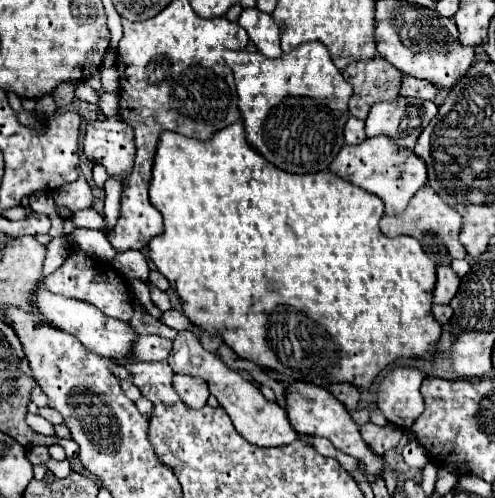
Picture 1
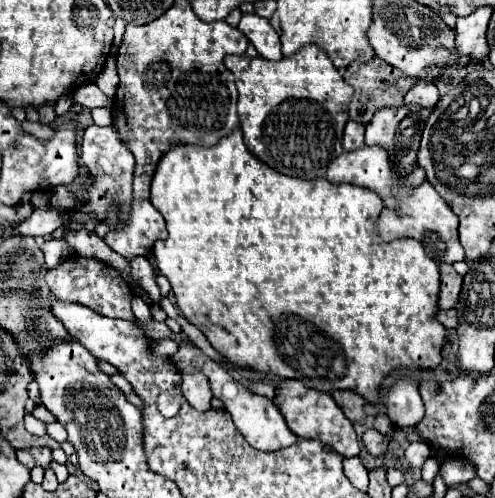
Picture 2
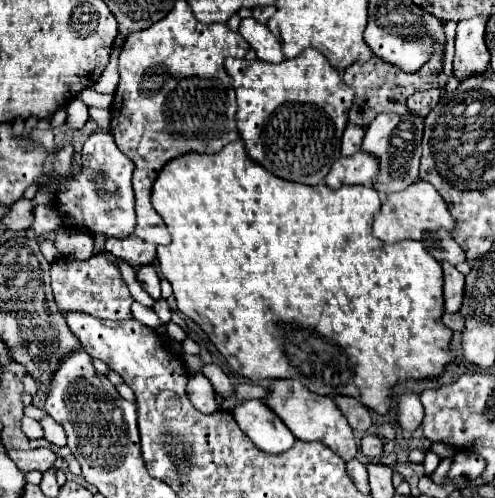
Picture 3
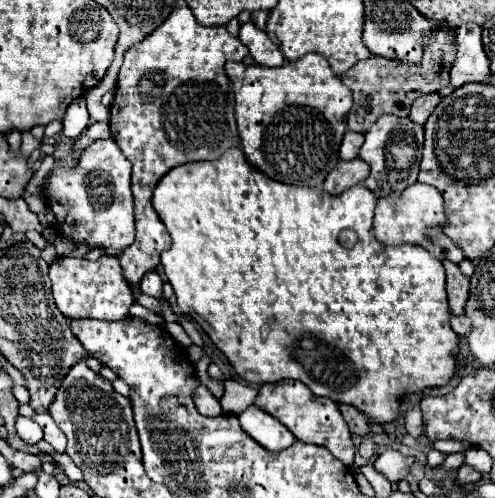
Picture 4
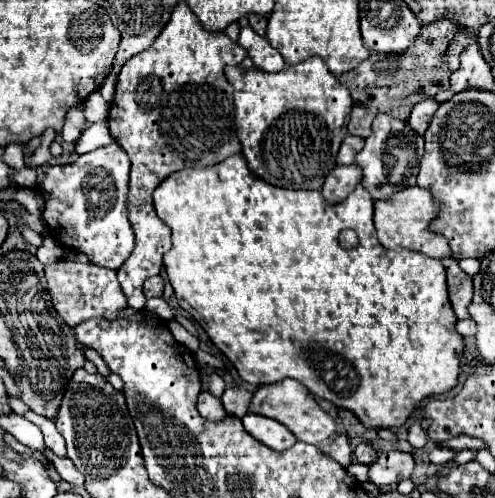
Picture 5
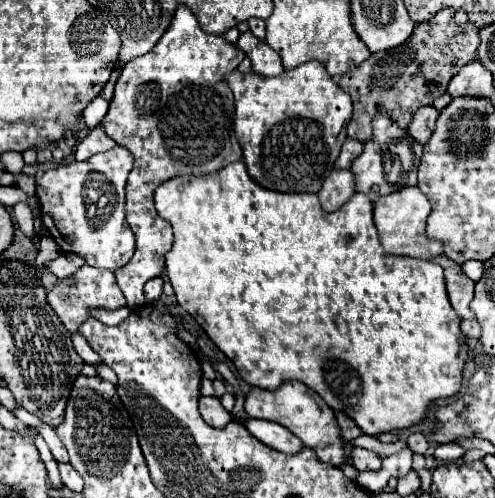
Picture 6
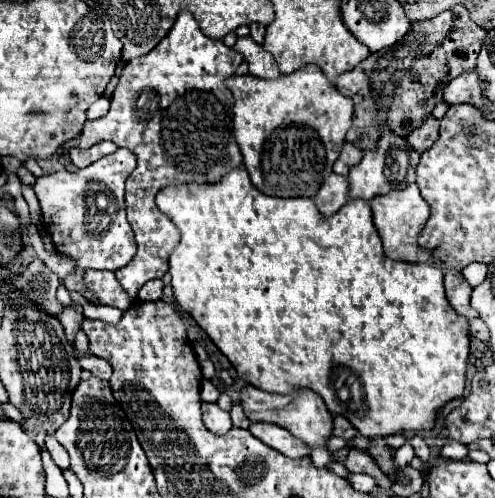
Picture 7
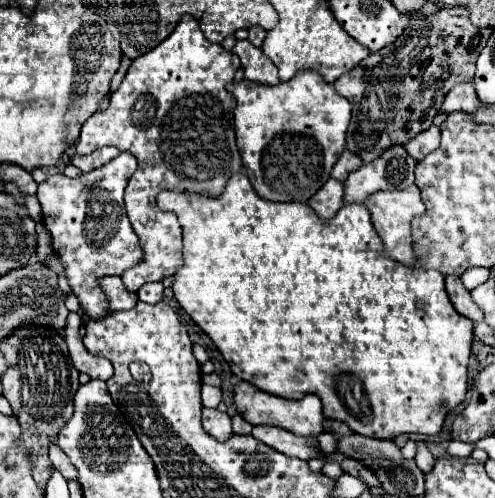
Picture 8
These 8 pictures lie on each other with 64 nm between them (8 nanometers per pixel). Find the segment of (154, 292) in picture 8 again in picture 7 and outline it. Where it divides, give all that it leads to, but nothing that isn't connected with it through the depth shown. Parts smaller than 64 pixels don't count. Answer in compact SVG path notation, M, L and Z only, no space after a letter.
M150 280L150 282L146 282L142 288L140 288L140 292L138 292L138 298L140 300L160 300L162 298L162 280Z

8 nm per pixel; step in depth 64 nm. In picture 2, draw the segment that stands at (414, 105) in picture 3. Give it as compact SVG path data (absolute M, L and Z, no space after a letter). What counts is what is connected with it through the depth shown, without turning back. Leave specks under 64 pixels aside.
M418 80L404 96L404 102L416 102L420 106L436 106L440 94L438 94L438 88L436 84L428 82L428 80Z

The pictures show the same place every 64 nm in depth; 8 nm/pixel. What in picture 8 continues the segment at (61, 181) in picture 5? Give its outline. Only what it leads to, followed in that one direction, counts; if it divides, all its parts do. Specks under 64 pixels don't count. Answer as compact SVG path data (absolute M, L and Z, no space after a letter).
M120 152L108 164L80 174L74 180L64 174L54 174L38 184L36 196L42 204L44 226L52 234L54 252L66 266L68 284L78 296L80 306L94 320L102 320L108 310L108 302L96 280L100 276L120 276L124 270L136 266L142 256L138 236L128 222L122 200L126 182L136 166L136 158L130 152Z

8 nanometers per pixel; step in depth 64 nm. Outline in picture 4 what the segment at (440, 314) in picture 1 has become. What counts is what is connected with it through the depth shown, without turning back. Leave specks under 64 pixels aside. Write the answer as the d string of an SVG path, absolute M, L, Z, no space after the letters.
M450 316L450 326L460 336L466 336L470 332L470 320L468 320L468 316Z

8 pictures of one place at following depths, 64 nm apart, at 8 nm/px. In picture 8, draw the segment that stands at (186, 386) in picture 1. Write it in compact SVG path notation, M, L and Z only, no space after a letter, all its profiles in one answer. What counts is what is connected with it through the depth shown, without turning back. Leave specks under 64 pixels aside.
M204 408L202 410L202 426L216 440L226 440L232 434L230 416L226 412L216 410L216 408Z

